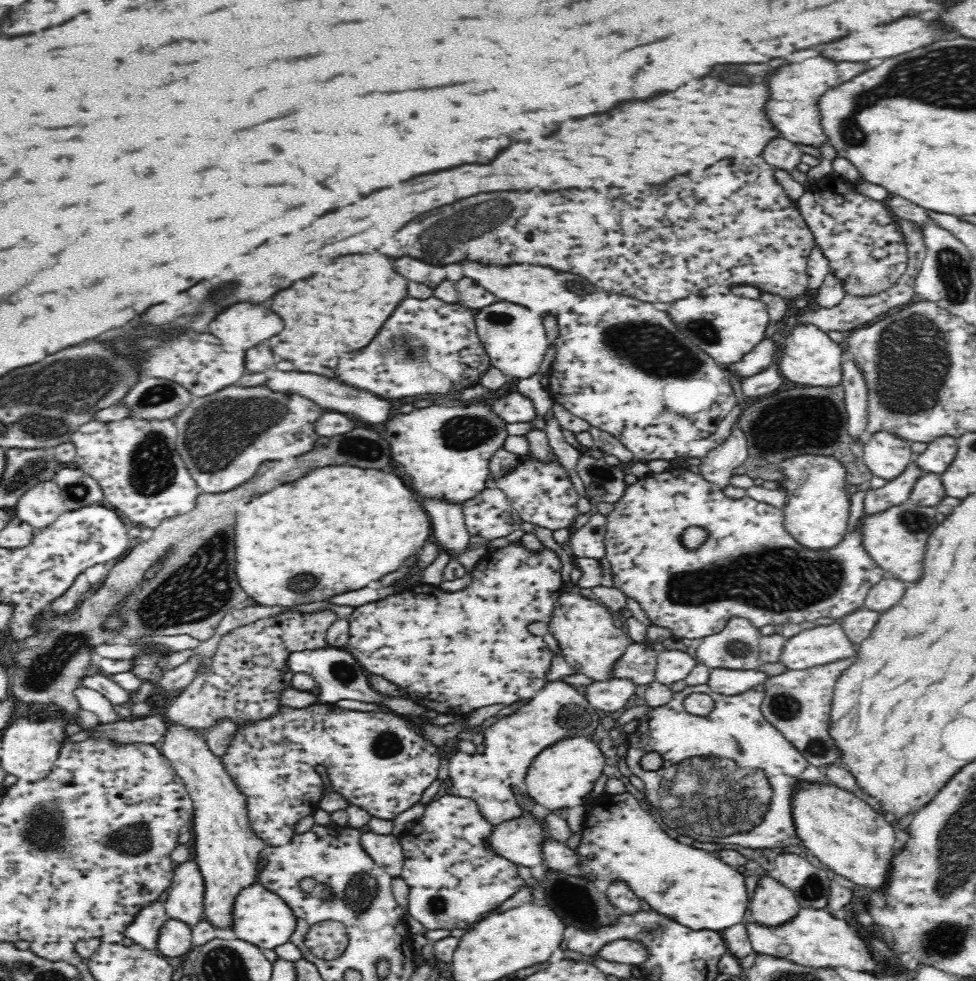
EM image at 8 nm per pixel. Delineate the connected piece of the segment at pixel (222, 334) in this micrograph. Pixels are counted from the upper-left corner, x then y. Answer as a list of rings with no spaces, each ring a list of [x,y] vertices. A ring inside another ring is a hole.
[[[236,304],[226,314],[212,320],[209,332],[220,341],[226,352],[242,354],[246,371],[246,350],[280,334],[282,328],[284,324],[280,324],[280,318],[274,312],[262,306],[248,308],[248,304]]]

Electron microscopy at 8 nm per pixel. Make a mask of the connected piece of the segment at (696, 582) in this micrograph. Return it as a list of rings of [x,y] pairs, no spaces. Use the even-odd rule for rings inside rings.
[[[912,462],[900,476],[887,481],[886,486],[868,489],[864,513],[856,528],[830,548],[810,549],[787,531],[782,519],[783,510],[776,506],[757,502],[748,496],[740,499],[726,497],[722,487],[708,482],[700,472],[652,472],[628,486],[622,501],[606,516],[605,556],[612,568],[613,586],[638,602],[652,626],[667,628],[670,636],[679,641],[718,634],[732,618],[743,618],[758,630],[778,624],[810,625],[818,618],[840,620],[864,608],[870,588],[887,577],[885,570],[864,548],[864,518],[908,502],[916,481],[924,474]],[[692,526],[705,530],[706,536],[697,547],[690,549],[682,543],[682,534]]]

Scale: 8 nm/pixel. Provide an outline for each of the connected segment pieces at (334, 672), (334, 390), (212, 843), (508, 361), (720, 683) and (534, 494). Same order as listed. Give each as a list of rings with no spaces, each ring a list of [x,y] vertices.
[[[324,645],[315,649],[302,649],[292,651],[285,660],[285,668],[293,675],[298,673],[309,674],[318,682],[322,691],[318,703],[336,703],[341,704],[345,700],[356,700],[360,702],[376,703],[389,707],[397,714],[407,714],[420,716],[426,712],[425,703],[416,702],[406,696],[394,698],[392,696],[382,696],[378,694],[371,686],[368,680],[369,672],[360,664],[360,661],[347,651],[345,648],[334,648]]]
[[[270,372],[270,380],[265,385],[283,394],[298,394],[321,406],[326,411],[336,411],[342,414],[352,414],[360,422],[368,425],[381,425],[390,420],[390,414],[394,414],[394,404],[371,393],[362,390],[352,390],[350,386],[344,388],[344,384],[336,384],[334,380],[328,380],[324,376],[316,374],[306,374],[306,372]]]
[[[170,726],[161,748],[184,781],[194,803],[191,826],[196,834],[196,861],[205,879],[204,918],[214,928],[228,930],[235,924],[235,903],[240,892],[259,883],[262,854],[268,844],[252,830],[245,810],[245,798],[225,774],[219,757],[214,756],[201,739],[200,730]]]
[[[496,302],[480,310],[476,314],[475,328],[484,344],[490,365],[509,379],[521,380],[537,374],[551,345],[542,326],[542,318],[530,312],[528,308],[520,308],[516,304]]]
[[[710,669],[707,685],[712,692],[724,695],[736,695],[764,683],[770,674],[756,670]]]
[[[524,456],[518,464],[506,469],[496,480],[492,480],[491,485],[506,494],[523,522],[531,522],[552,531],[569,529],[579,514],[577,505],[580,496],[570,480],[568,470],[560,464],[557,457],[552,458],[550,462],[540,462],[534,456]]]

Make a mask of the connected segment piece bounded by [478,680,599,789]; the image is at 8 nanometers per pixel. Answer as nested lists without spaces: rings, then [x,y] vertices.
[[[562,680],[547,682],[546,686],[543,686],[534,695],[534,698],[531,698],[526,704],[522,704],[512,716],[502,717],[483,732],[485,738],[483,740],[484,751],[482,753],[478,752],[478,754],[484,756],[488,772],[492,776],[504,781],[509,787],[516,786],[516,788],[526,789],[524,776],[526,776],[528,766],[532,764],[532,760],[538,752],[542,752],[546,746],[550,746],[552,742],[559,741],[564,736],[594,734],[598,720],[599,717],[596,716],[594,706],[574,686]]]

